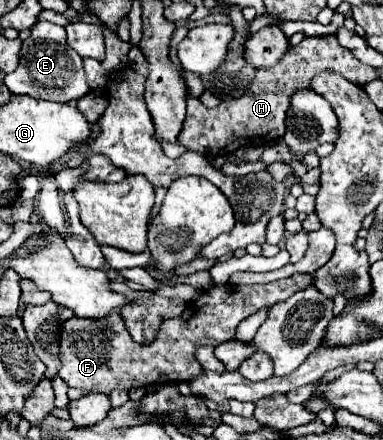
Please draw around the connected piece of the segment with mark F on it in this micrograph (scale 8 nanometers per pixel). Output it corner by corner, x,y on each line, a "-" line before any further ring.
294,274
290,278
270,284
254,284
242,288
238,288
236,284
212,286
204,290
196,302
190,302
180,318
164,322
158,338
152,344
136,344
128,334
120,314
110,314
110,318
104,318
102,322
70,318
68,322
64,322
60,334
62,368
58,376
70,388
102,394
108,394
110,390
142,388
148,384
194,380
204,370
194,356
200,346
216,348
218,344
232,340
238,324
250,314
264,306
274,306
276,302
286,300
294,292
306,288
310,282
310,274

